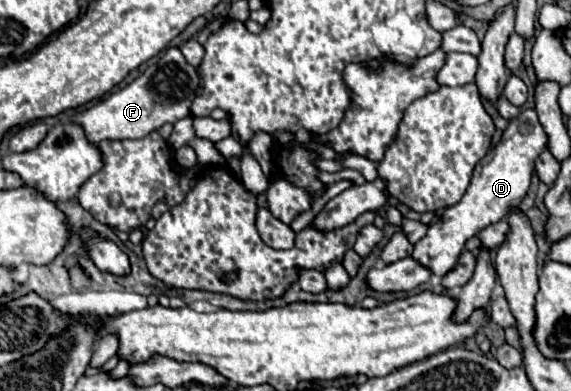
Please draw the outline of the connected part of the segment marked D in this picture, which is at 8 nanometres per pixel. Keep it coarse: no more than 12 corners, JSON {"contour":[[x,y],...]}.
{"contour":[[534,108],[474,166],[462,200],[414,244],[438,276],[528,192],[548,136]]}

